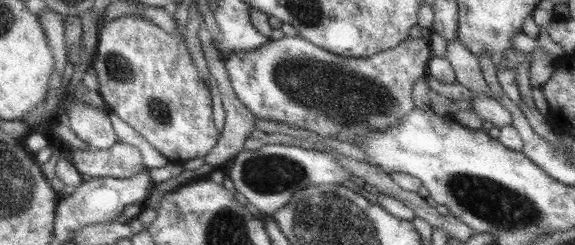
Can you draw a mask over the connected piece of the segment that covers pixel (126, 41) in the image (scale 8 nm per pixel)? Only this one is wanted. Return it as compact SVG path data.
M117 17L113 21L107 21L104 26L98 31L98 42L96 53L91 67L95 69L97 81L99 81L99 91L102 98L105 100L109 111L117 114L123 121L126 121L134 130L137 130L139 135L142 135L153 147L157 148L165 157L168 157L173 162L185 162L196 157L205 157L218 140L217 128L213 122L213 99L211 98L210 89L206 86L206 81L203 79L202 73L196 68L183 37L180 35L178 24L176 25L175 33L166 33L163 29L145 21L145 19L135 19L134 17Z

